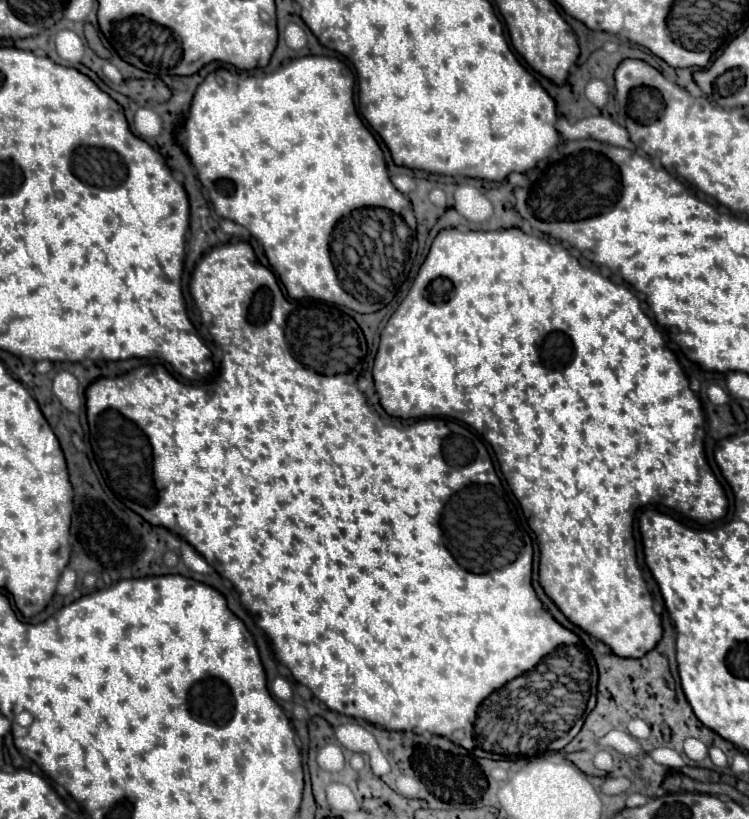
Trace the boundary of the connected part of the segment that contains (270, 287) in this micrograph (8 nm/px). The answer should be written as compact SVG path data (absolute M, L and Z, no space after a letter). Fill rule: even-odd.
M248 242L224 244L204 254L194 268L190 294L200 310L202 324L224 352L220 374L210 384L186 386L162 364L148 364L132 370L130 374L100 378L90 384L86 390L86 408L92 448L98 466L106 472L108 486L124 506L140 514L146 522L164 526L178 534L198 554L202 554L222 578L234 584L240 592L240 602L258 616L256 624L270 636L276 660L292 672L292 678L298 684L306 686L312 696L324 702L332 712L366 720L386 730L410 730L414 734L432 732L450 738L475 757L492 760L488 752L480 750L472 736L476 708L480 702L496 688L502 688L508 680L520 676L520 672L532 670L554 648L576 644L578 636L562 628L542 608L542 602L534 594L530 578L532 540L526 532L526 524L518 524L516 516L506 516L508 506L504 500L504 488L496 476L484 440L468 426L450 418L426 418L410 423L391 418L386 423L354 384L362 356L366 356L366 340L354 318L344 310L318 300L288 302L276 284L274 274L256 260Z

